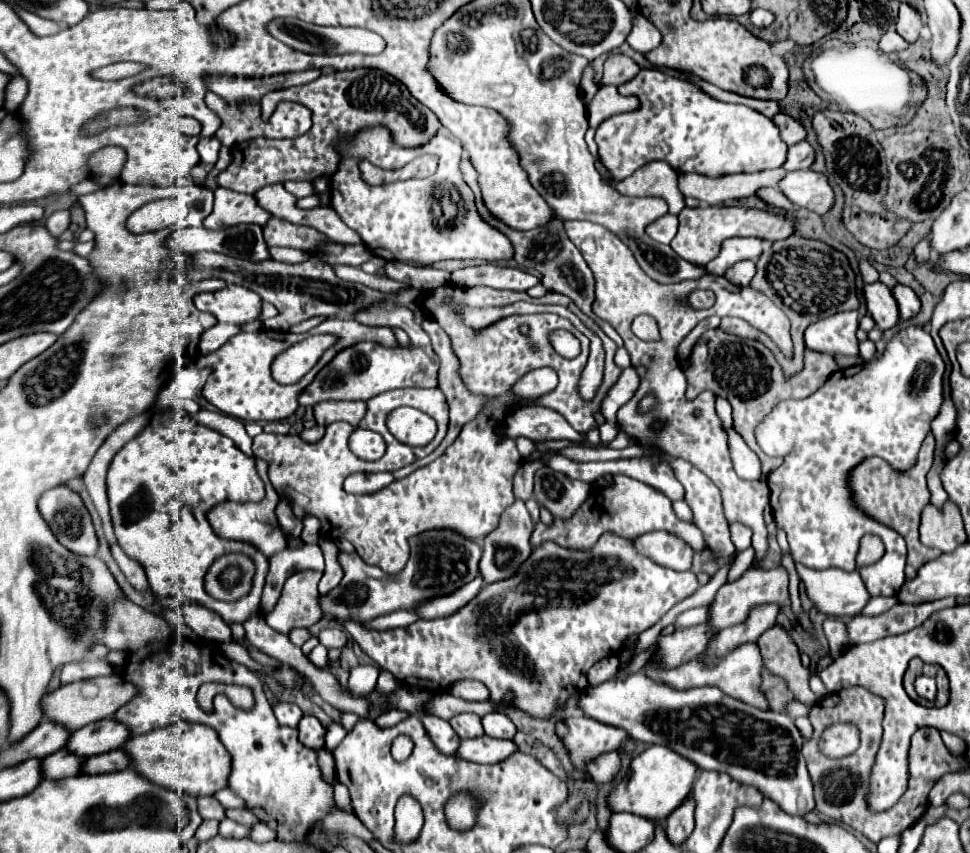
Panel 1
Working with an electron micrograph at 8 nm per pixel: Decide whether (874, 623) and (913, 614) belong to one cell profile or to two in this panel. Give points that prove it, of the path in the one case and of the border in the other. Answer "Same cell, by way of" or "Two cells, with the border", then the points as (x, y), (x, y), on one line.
Same cell, by way of (895, 610)

